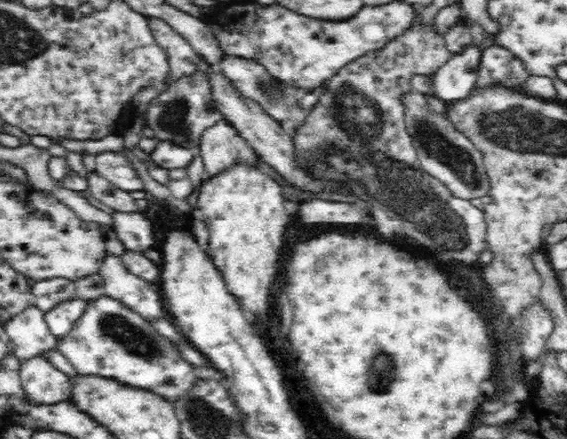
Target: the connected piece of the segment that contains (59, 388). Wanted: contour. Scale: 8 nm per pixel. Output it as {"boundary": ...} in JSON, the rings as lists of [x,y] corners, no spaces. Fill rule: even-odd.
{"boundary":[[[46,353],[36,354],[19,363],[19,377],[29,398],[36,398],[49,407],[73,394],[73,381],[58,370],[56,363]]]}

